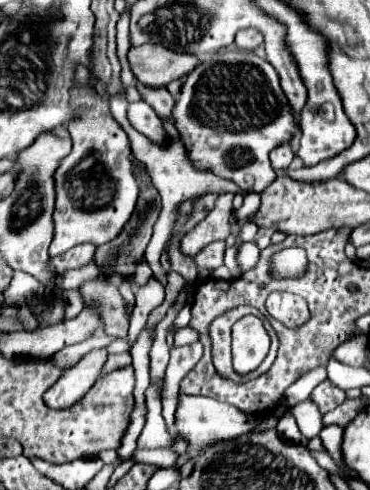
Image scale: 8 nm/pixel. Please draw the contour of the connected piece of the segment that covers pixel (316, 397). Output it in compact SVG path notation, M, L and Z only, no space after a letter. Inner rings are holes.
M327 380L323 384L319 384L311 394L311 402L319 408L321 414L337 408L343 400L345 400L345 392L331 386L331 382L327 382Z

